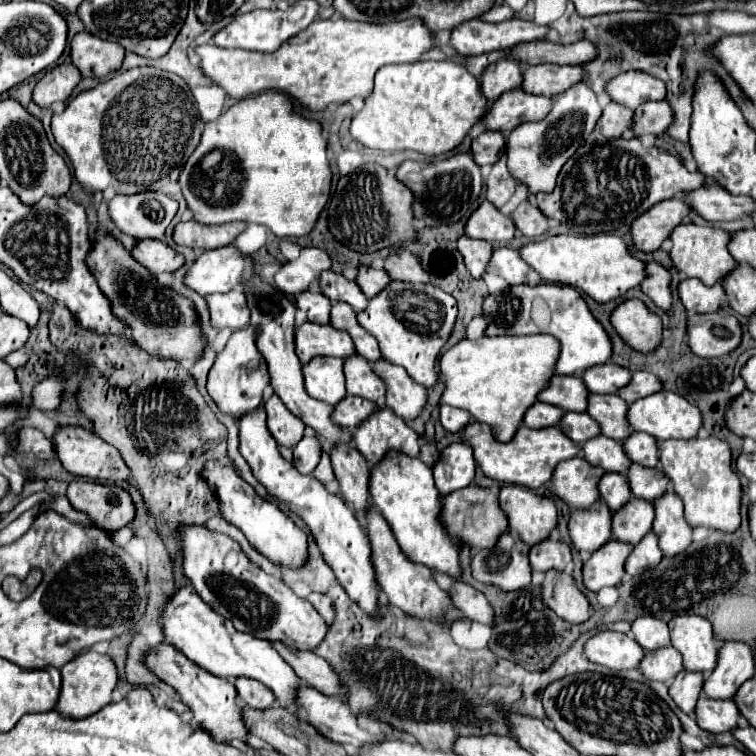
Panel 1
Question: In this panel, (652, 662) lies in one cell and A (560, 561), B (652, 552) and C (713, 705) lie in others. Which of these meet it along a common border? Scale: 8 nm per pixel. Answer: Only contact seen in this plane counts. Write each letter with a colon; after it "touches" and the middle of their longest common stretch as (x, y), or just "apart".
A: apart
B: apart
C: apart

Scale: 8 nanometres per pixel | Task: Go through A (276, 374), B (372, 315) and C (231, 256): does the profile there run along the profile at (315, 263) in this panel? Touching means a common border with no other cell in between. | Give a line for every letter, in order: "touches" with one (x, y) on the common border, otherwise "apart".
A: touches (280, 289)
B: apart
C: apart

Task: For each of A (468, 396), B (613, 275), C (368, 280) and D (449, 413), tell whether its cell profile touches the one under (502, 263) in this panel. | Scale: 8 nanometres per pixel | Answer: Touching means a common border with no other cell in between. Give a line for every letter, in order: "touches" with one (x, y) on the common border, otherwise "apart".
A: apart
B: touches (523, 259)
C: apart
D: apart

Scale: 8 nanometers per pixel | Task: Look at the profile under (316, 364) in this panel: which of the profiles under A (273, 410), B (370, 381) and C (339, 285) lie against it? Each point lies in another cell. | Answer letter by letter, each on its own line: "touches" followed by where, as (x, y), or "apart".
A: apart
B: touches (344, 377)
C: apart

